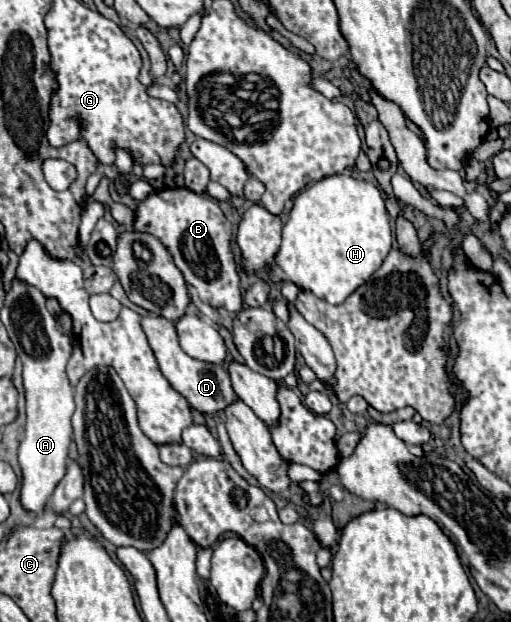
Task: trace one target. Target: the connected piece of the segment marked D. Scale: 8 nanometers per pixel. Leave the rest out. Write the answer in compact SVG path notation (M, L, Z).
M145 316L141 320L143 332L147 334L147 340L155 352L157 364L161 374L169 380L169 384L191 404L191 408L199 410L201 414L209 414L209 416L219 416L229 404L233 404L233 400L239 400L237 394L233 392L231 380L229 380L229 372L223 366L215 366L209 362L201 362L195 360L191 356L187 356L177 340L177 332L175 332L175 324L161 318L161 316Z

